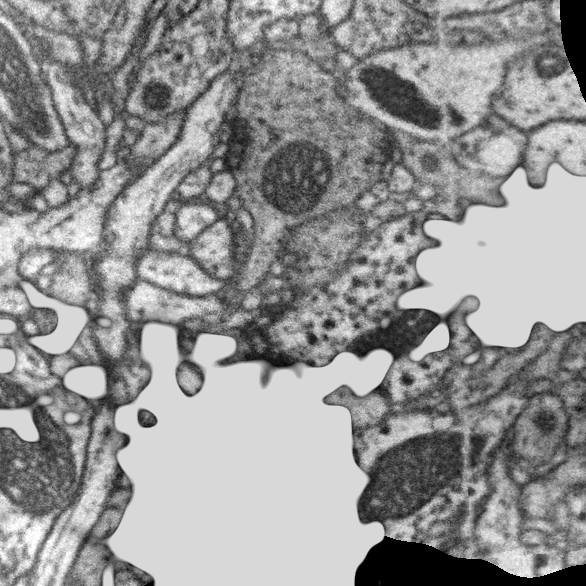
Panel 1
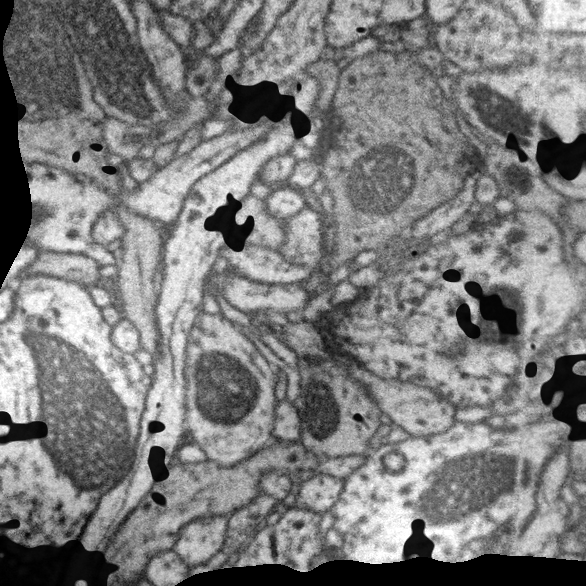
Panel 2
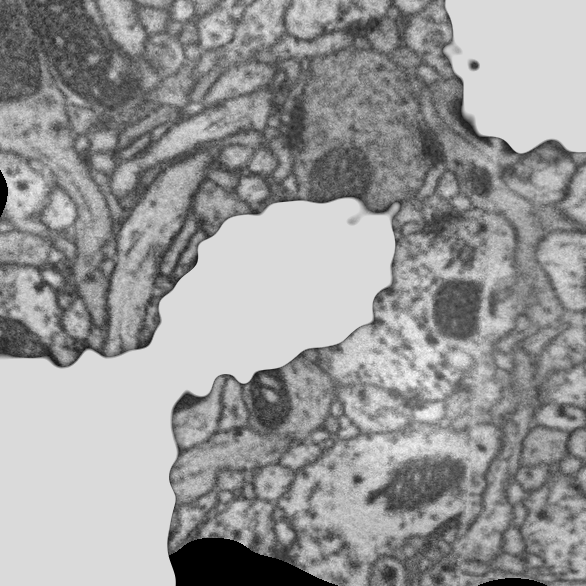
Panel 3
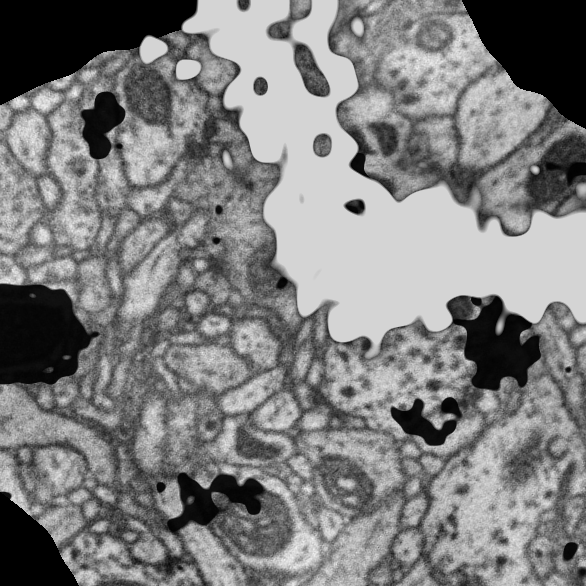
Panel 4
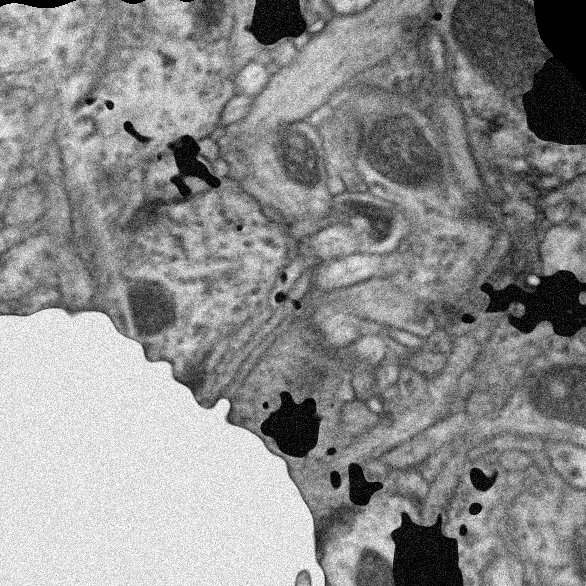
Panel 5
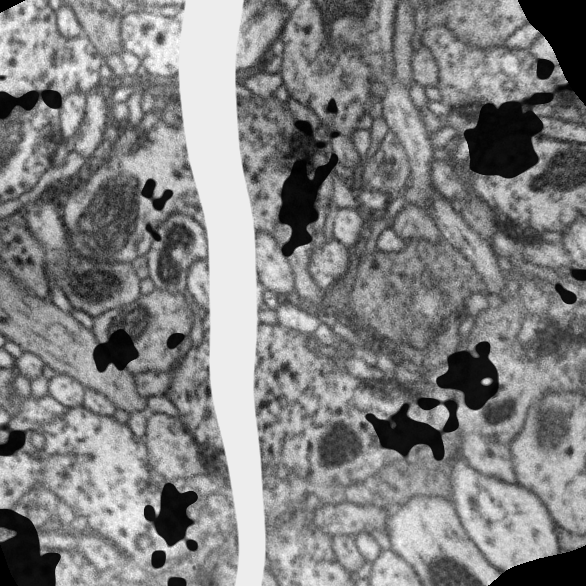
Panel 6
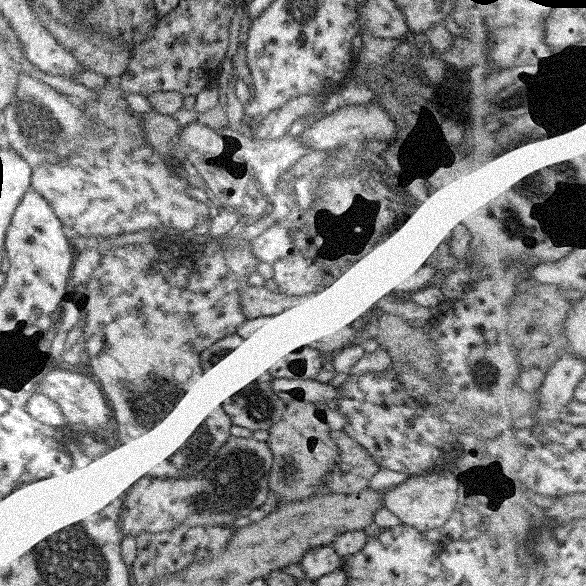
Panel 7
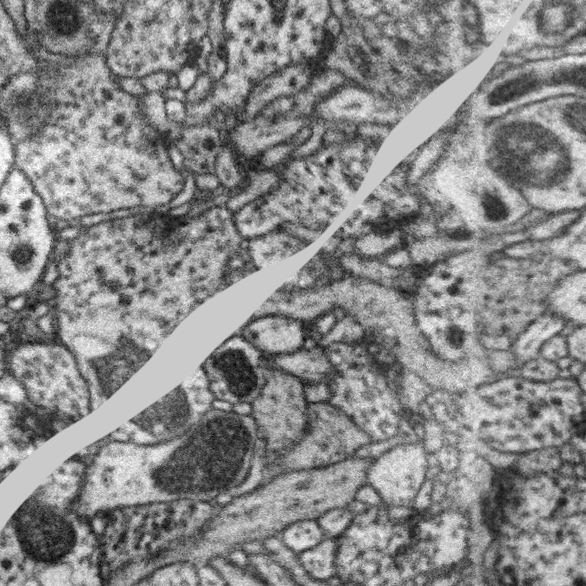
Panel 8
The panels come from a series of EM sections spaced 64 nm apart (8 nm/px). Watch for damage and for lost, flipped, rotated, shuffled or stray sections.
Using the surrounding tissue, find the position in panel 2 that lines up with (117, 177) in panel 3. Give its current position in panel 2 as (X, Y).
(157, 190)

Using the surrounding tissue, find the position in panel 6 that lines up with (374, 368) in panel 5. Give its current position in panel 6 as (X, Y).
(360, 215)

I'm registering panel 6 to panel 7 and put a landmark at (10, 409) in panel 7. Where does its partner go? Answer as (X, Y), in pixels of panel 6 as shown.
(55, 72)

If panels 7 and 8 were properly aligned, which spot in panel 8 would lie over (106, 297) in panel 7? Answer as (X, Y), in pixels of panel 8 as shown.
(84, 278)

